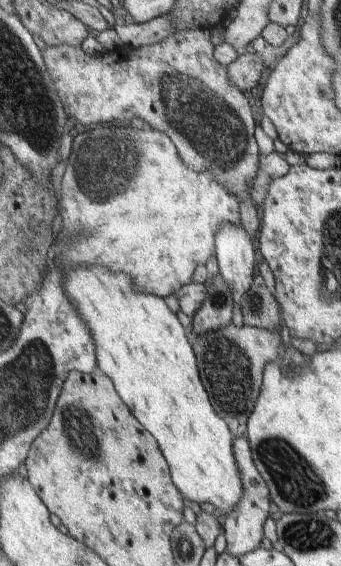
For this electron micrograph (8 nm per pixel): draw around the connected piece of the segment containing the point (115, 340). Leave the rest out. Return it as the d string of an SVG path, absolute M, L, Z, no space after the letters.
M81 264L78 268L71 268L67 281L67 297L71 297L71 301L75 301L75 305L79 305L79 311L83 313L82 317L86 324L90 327L90 332L93 334L94 342L97 349L98 367L101 368L114 381L119 395L130 406L130 410L134 416L143 424L143 427L150 431L159 442L160 448L163 450L164 456L169 462L173 481L181 490L181 493L190 501L199 503L211 503L215 507L215 511L222 517L230 514L230 511L242 500L244 494L244 485L242 475L240 477L240 469L234 452L234 435L230 425L215 411L211 403L209 393L203 387L198 359L192 345L192 336L187 334L183 323L179 321L179 317L167 305L167 301L161 296L150 294L141 290L136 290L134 279L128 273L113 273L107 267L100 265L88 266Z

